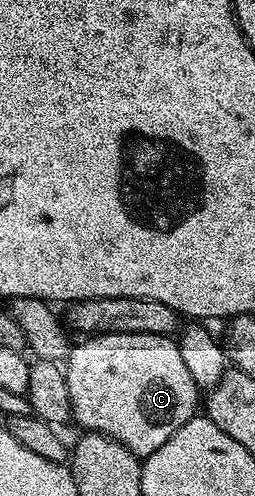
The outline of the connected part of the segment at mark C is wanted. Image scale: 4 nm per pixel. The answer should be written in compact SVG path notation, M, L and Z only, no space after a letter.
M98 334L96 336L86 337L81 343L74 345L64 363L65 379L67 380L67 392L71 392L71 408L73 409L72 421L78 422L85 432L96 432L106 434L108 438L115 439L123 448L127 448L132 454L144 460L149 457L155 448L163 448L167 444L169 437L183 424L187 424L198 413L199 410L199 389L192 379L191 373L187 372L187 367L183 364L183 358L180 356L178 343L172 337L164 338L163 336L151 336L150 334Z

